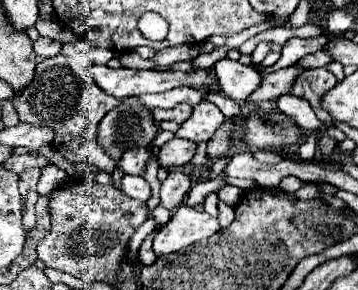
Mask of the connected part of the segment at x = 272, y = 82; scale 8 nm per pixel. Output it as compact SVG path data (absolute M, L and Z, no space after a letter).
M294 65L270 73L268 77L264 77L264 83L262 83L262 85L248 97L248 103L258 105L260 101L276 99L276 97L288 93L292 81L294 81L296 75L300 75L300 73L302 73L302 69L300 69L300 67L294 67Z

